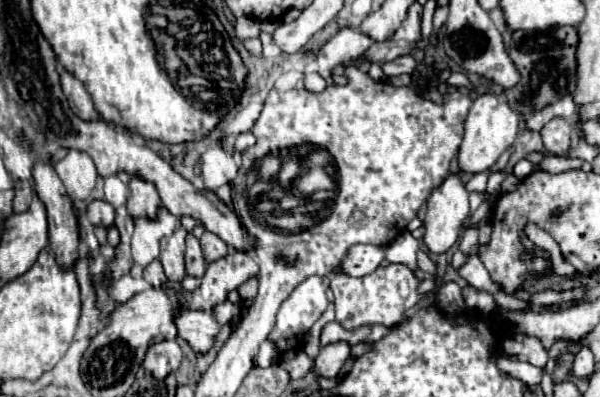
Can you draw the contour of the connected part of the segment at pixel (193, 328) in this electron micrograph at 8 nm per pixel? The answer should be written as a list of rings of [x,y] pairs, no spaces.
[[[183,305],[179,317],[175,317],[179,337],[183,337],[195,353],[207,353],[213,347],[213,339],[219,333],[219,323],[207,311],[195,311]]]

